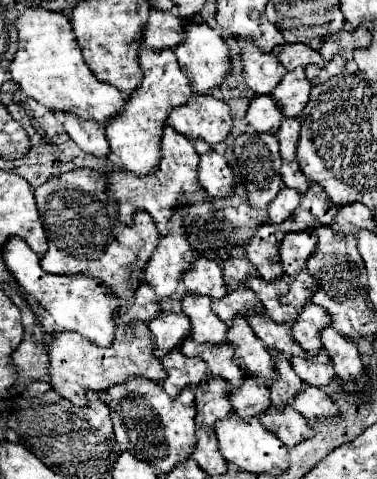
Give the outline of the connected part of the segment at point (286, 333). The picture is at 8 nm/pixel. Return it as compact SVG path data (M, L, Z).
M248 316L246 318L254 334L266 344L270 352L280 352L286 356L300 356L308 358L308 354L300 348L300 344L292 338L292 328L290 324L276 324L268 316Z

